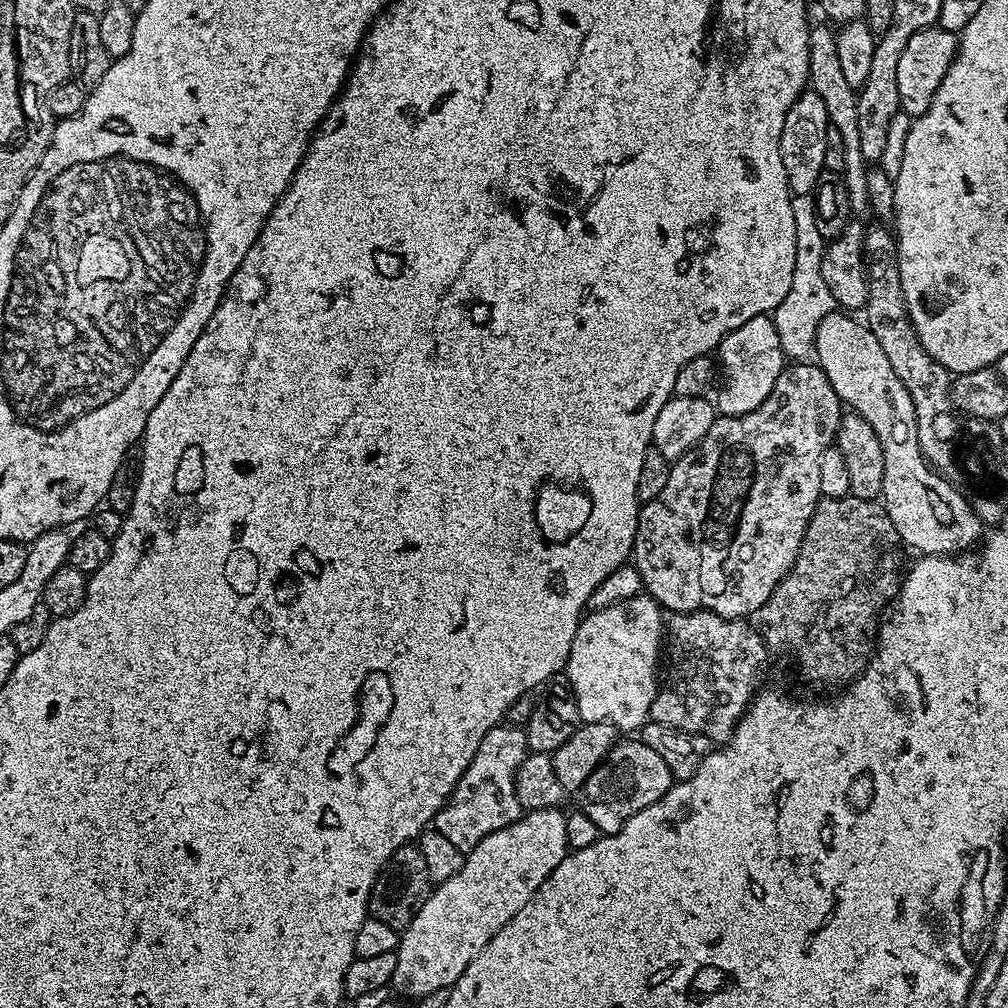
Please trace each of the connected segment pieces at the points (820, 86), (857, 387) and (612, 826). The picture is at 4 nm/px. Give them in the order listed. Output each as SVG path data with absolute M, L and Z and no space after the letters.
M813 25L809 29L808 41L810 42L810 70L808 71L811 89L818 93L826 105L829 125L841 135L843 140L843 180L847 187L849 206L852 216L864 218L869 215L869 191L866 187L866 174L868 173L868 161L862 154L859 141L857 91L848 84L838 59L836 34L826 26Z
M834 310L826 314L826 318L822 318L816 335L815 363L820 365L826 378L830 378L830 386L834 386L834 394L838 394L841 405L866 418L866 422L874 426L874 434L878 434L878 443L882 445L882 458L886 462L886 470L882 474L882 503L901 541L907 547L909 544L910 547L917 548L917 553L925 556L963 553L981 539L982 522L976 517L967 495L955 484L945 480L925 460L918 442L918 422L914 414L914 402L910 398L910 390L906 390L902 378L898 378L898 374L894 372L894 366L890 366L890 361L882 351L882 345L879 344L878 338L874 338L867 323L859 319L856 321L852 316L855 315Z
M624 738L615 744L610 754L597 766L594 774L586 778L584 787L579 793L579 807L598 826L605 836L613 836L638 810L646 810L646 806L654 806L672 789L674 783L670 774L670 766L650 746L643 744L639 738Z

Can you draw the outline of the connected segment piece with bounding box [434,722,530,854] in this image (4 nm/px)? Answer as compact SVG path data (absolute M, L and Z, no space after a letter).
M501 722L491 728L486 738L482 738L478 754L474 754L470 766L466 766L462 778L458 778L450 798L440 807L434 821L436 831L467 854L482 838L494 834L494 830L502 830L519 820L522 809L516 793L516 775L529 751L528 734L523 727Z

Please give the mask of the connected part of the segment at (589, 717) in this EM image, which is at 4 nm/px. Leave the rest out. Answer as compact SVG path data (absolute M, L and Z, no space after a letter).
M641 594L628 600L619 600L609 608L597 608L583 617L574 634L574 642L570 646L566 677L572 683L571 691L581 721L585 724L606 722L615 724L617 729L632 734L644 727L650 719L650 706L658 691L658 672L656 667L662 664L662 641L666 636L666 620L662 609L651 596Z

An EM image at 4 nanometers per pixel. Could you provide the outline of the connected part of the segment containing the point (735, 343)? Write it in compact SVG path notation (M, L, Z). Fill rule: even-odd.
M771 315L750 318L750 322L731 332L720 343L718 364L722 369L722 383L714 396L717 413L720 416L745 416L750 410L758 410L758 406L766 402L770 390L774 390L774 382L778 382L778 374L782 374L786 366L782 342Z

